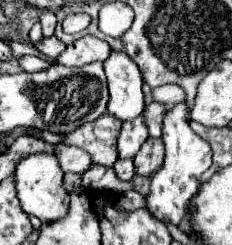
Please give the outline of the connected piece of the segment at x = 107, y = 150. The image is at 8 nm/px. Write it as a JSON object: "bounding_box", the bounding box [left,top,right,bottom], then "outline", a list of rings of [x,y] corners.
{"bounding_box":[64,114,122,166],"outline":[[[102,114],[100,118],[96,118],[96,122],[78,126],[72,134],[65,135],[64,144],[84,148],[94,164],[114,166],[114,162],[118,160],[116,138],[120,134],[120,126],[122,122],[118,118]]]}

